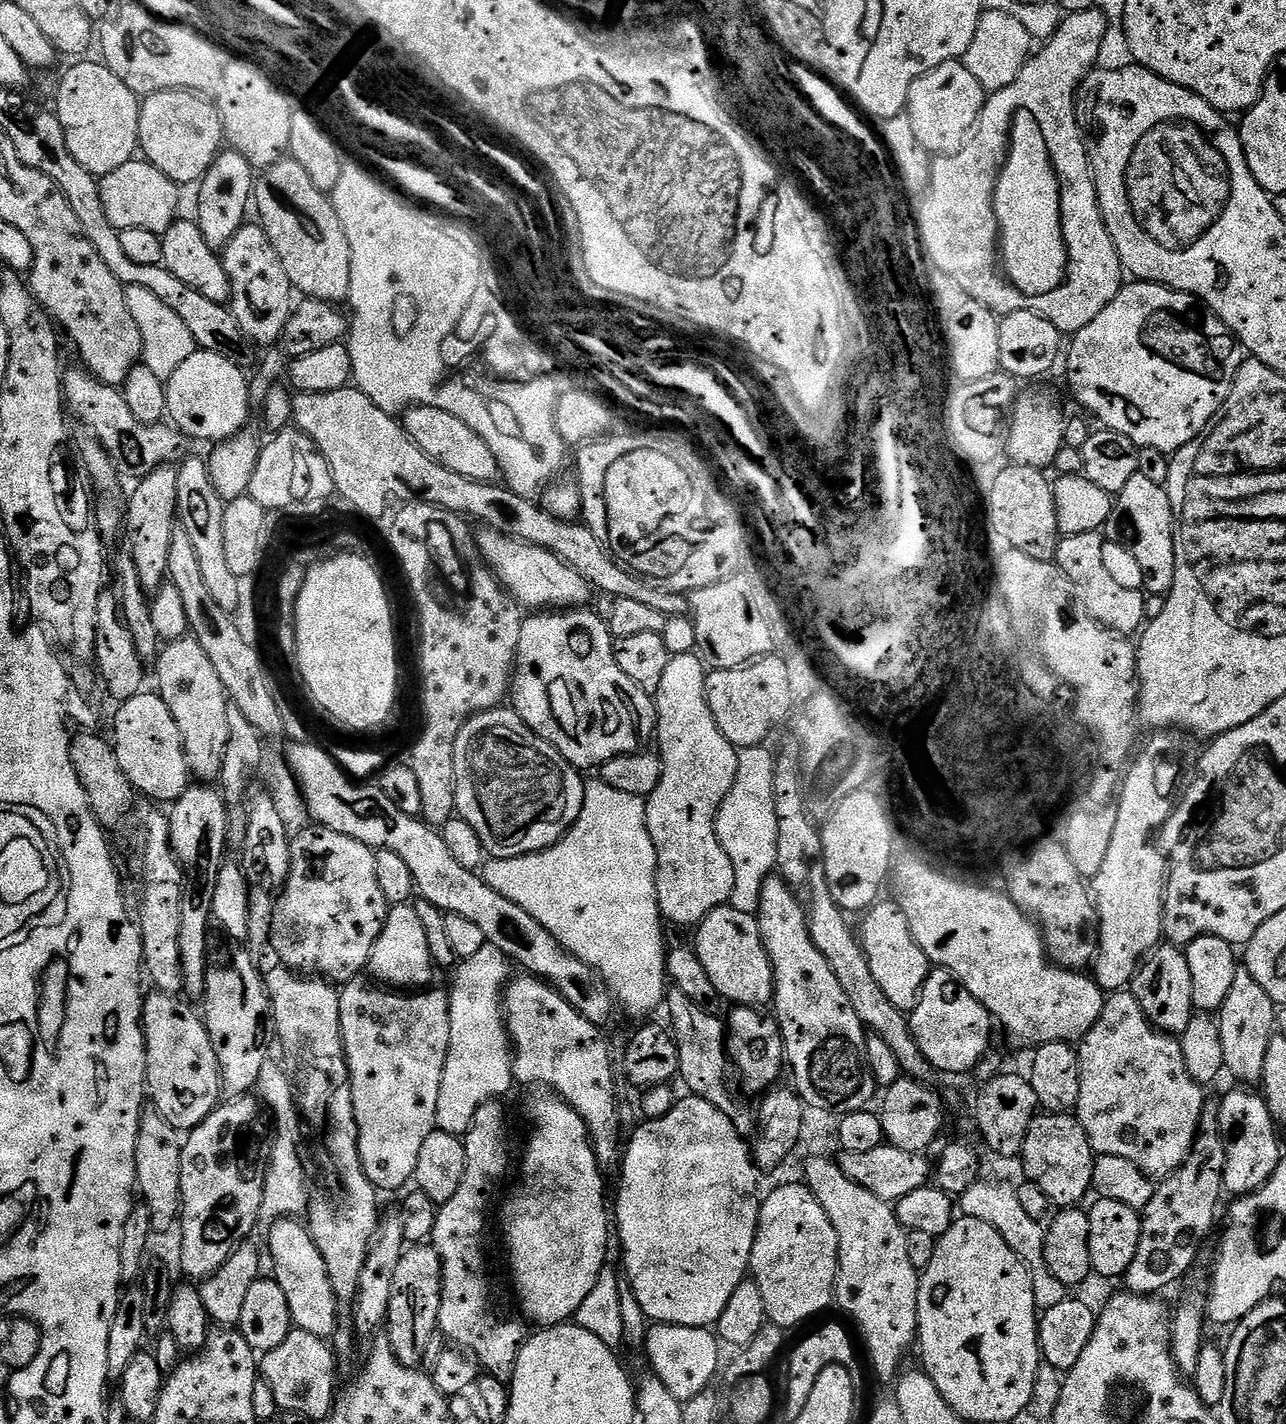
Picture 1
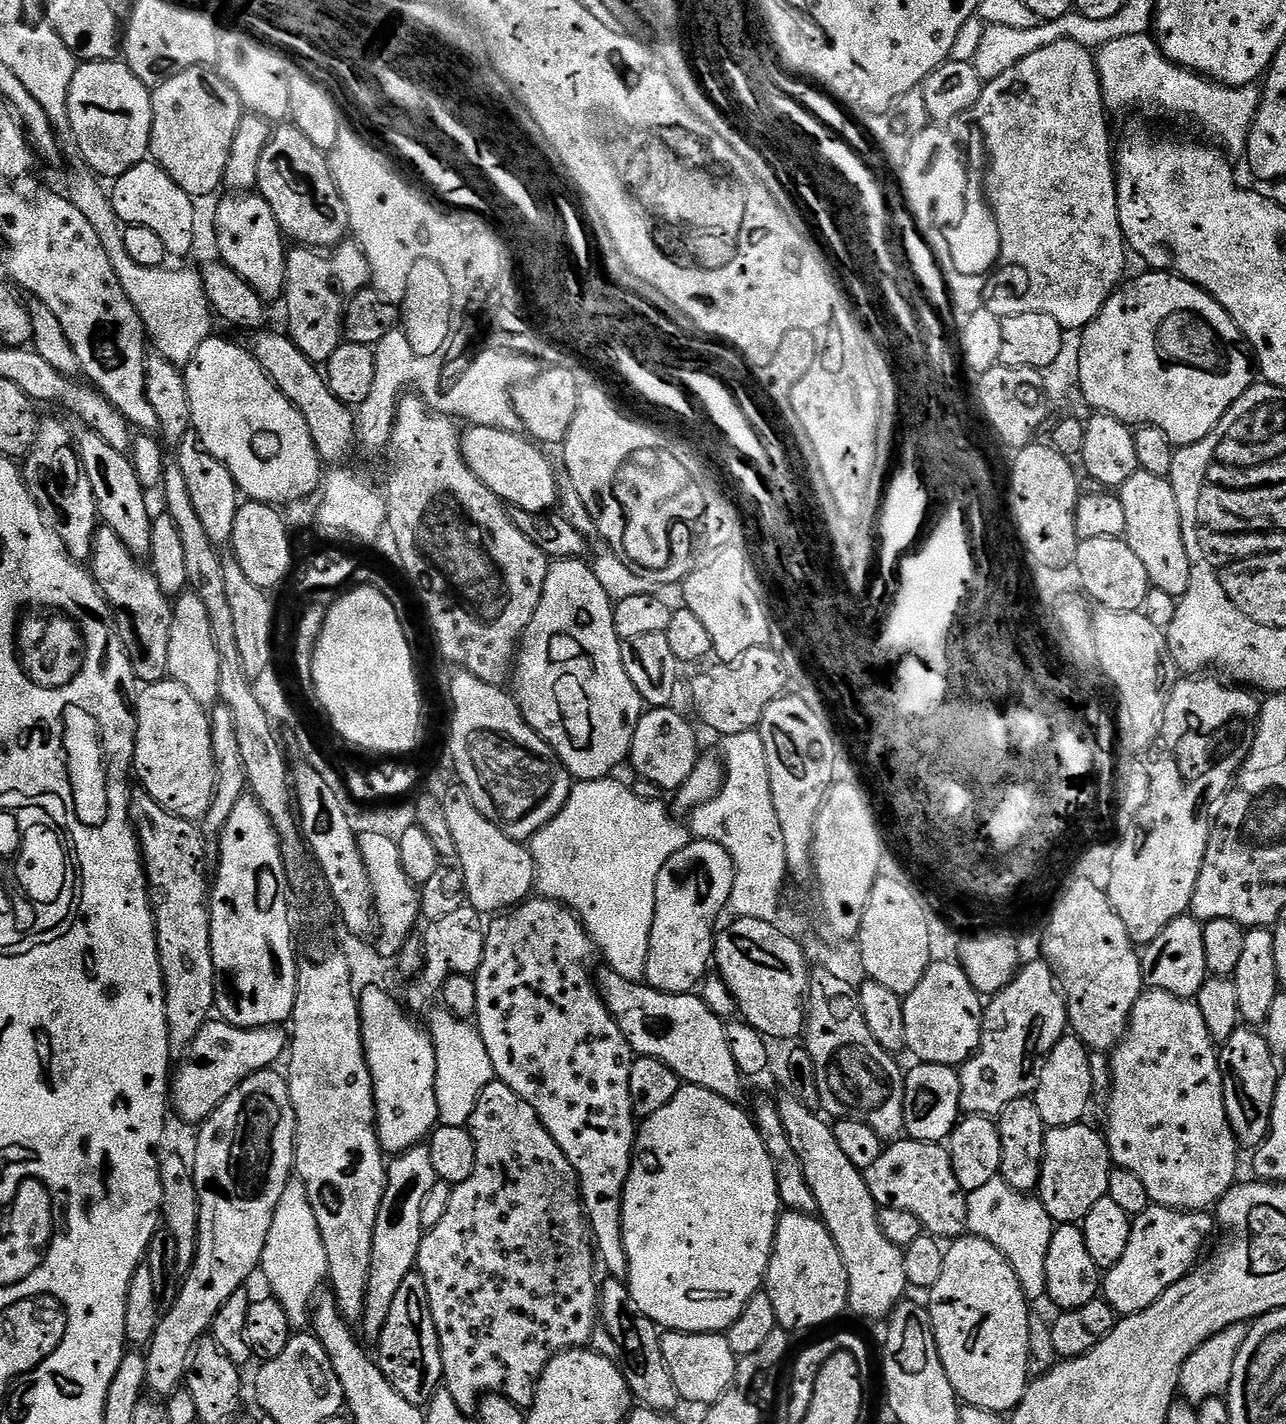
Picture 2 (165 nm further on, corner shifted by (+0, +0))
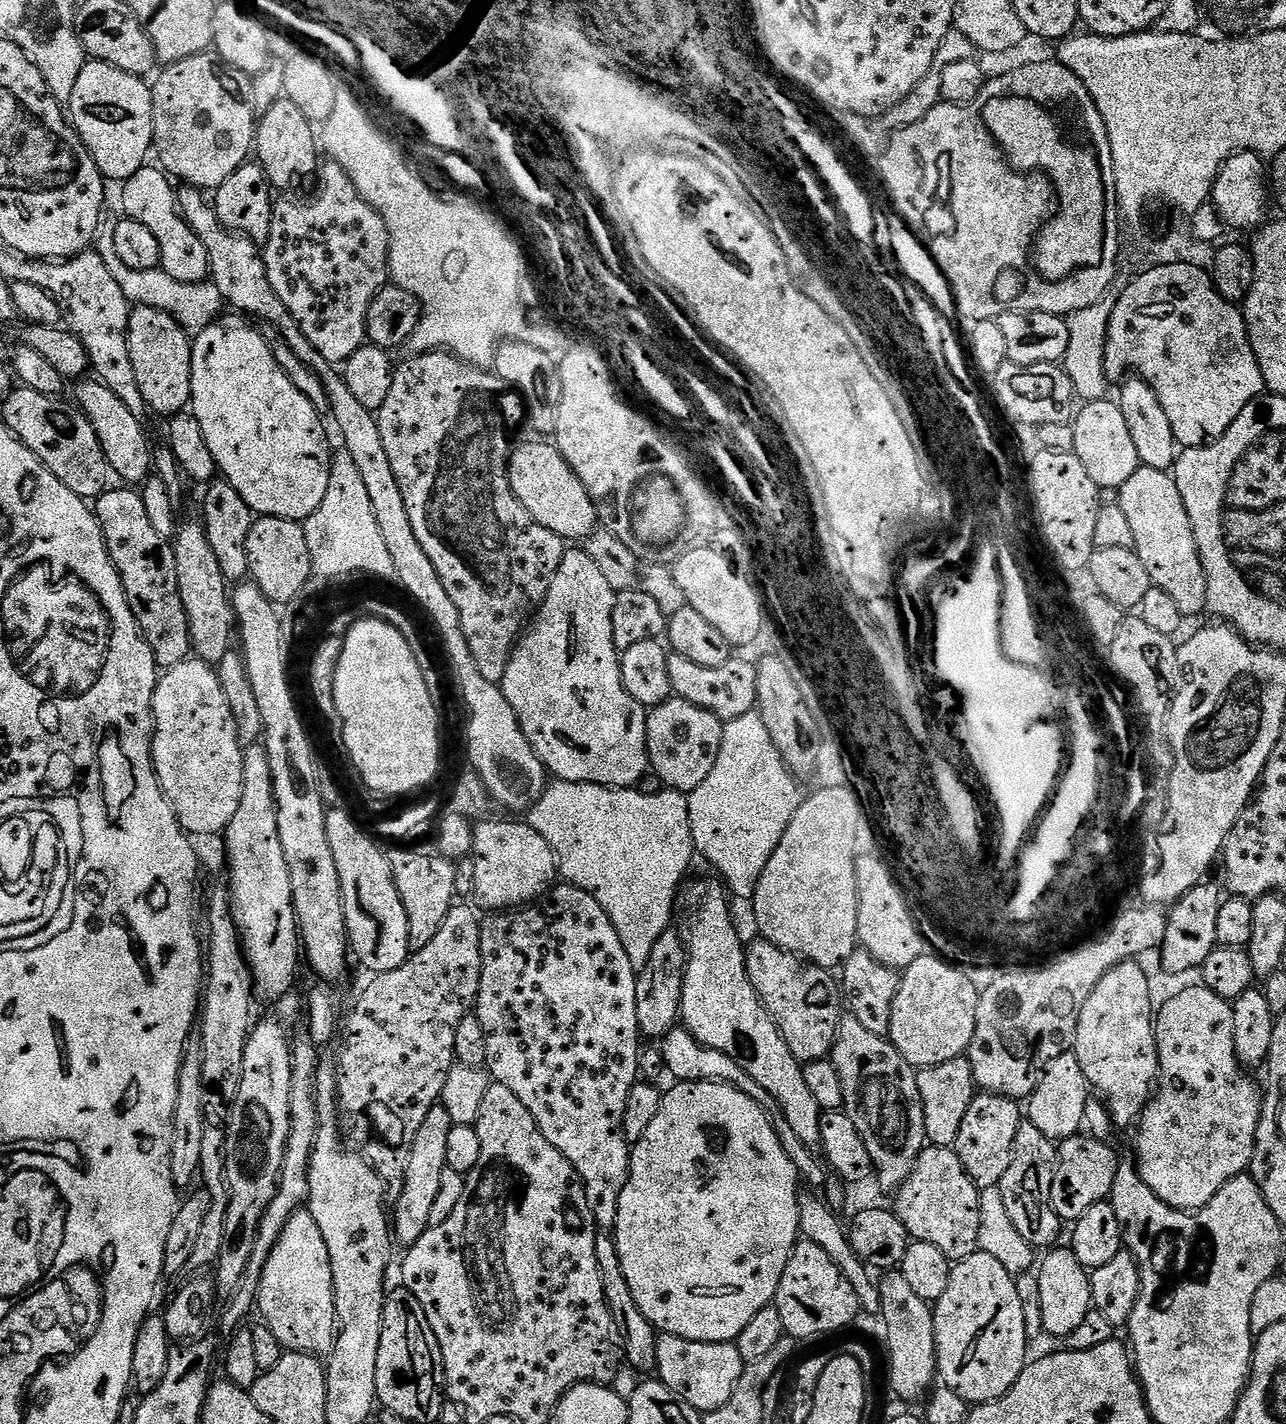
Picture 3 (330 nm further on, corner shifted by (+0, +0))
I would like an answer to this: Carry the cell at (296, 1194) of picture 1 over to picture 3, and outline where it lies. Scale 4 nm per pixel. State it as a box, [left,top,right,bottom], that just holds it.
[255,1210,338,1354]

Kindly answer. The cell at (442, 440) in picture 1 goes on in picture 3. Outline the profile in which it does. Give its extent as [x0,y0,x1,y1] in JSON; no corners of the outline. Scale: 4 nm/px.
[508,443,598,542]

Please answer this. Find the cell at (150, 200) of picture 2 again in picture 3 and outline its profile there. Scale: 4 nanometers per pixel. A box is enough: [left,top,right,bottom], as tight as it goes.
[123,166,209,283]

